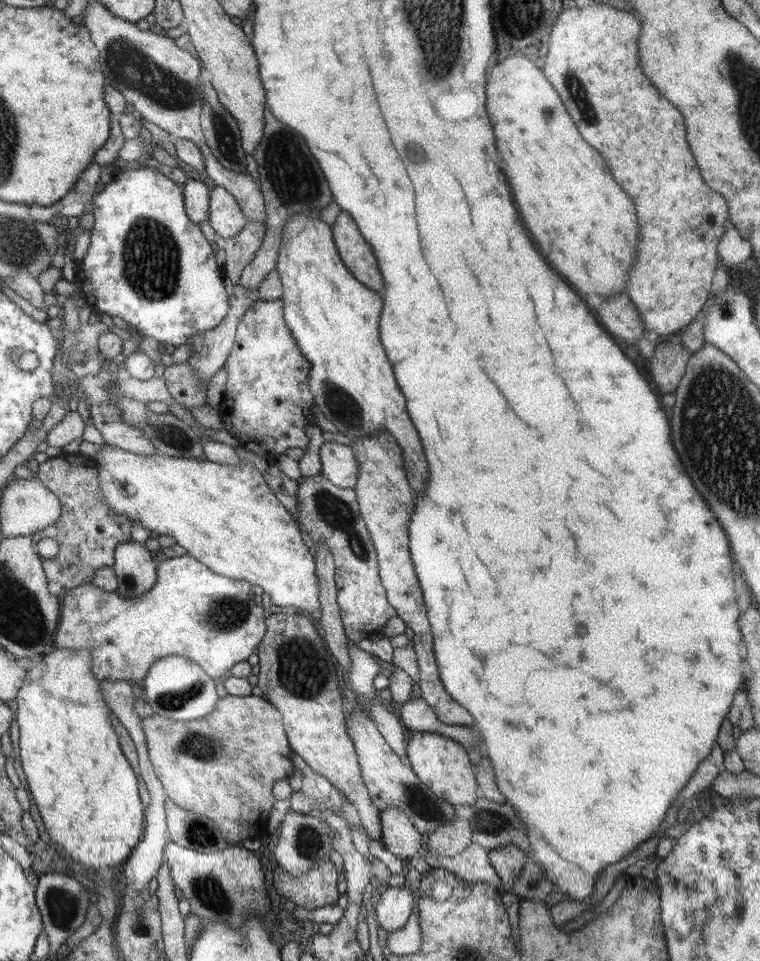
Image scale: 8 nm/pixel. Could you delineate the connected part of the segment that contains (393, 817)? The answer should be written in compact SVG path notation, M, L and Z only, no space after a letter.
M395 807L384 808L379 813L381 825L380 843L383 848L401 858L419 854L424 848L424 836L417 832L411 821Z

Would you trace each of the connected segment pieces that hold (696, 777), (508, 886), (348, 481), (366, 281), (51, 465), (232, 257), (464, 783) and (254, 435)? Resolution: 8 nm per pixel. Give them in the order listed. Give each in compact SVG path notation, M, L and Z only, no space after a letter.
M715 744L709 754L697 765L697 768L691 774L691 778L685 784L685 788L681 790L681 792L685 792L683 796L697 794L697 792L705 790L707 786L711 786L714 778L724 771L722 754L719 745Z
M505 846L487 851L488 861L495 874L501 880L500 892L512 892L513 881L528 860L526 854L516 846Z
M330 441L320 446L320 474L334 486L353 489L357 483L358 462L352 448Z
M340 212L333 223L332 239L347 270L366 288L379 293L383 281L372 248L355 228L347 212Z
M65 452L47 458L38 463L36 476L60 503L59 519L47 529L31 535L34 543L51 538L58 544L59 551L55 558L40 558L46 580L57 582L66 589L87 585L99 569L112 567L116 546L130 541L132 520L113 514L103 502L97 488L97 466L89 457Z
M246 221L245 226L224 242L225 262L222 272L231 285L239 285L241 271L251 262L266 233L266 222Z
M415 732L406 742L411 771L431 792L454 807L471 806L480 795L466 749L437 732Z
M257 300L240 318L236 326L234 343L226 358L227 381L223 398L217 406L224 429L231 434L245 450L261 456L268 463L286 448L308 447L308 438L303 426L316 424L311 408L315 405L308 385L308 362L302 357L291 331L283 318L281 300Z

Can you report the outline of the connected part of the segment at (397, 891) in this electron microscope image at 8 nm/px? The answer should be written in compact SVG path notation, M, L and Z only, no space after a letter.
M411 884L387 888L375 904L375 919L386 933L395 932L405 926L413 907L414 895Z

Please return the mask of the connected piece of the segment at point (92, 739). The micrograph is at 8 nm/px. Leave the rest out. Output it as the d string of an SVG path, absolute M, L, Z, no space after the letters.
M54 648L49 654L39 658L38 664L27 670L23 677L20 689L14 698L17 704L15 710L15 722L18 726L18 747L21 763L21 770L26 778L29 792L33 802L37 807L38 813L42 820L49 838L59 844L63 850L67 850L67 854L77 863L83 864L85 867L99 870L99 868L112 867L114 864L125 861L129 856L133 847L139 842L143 827L144 827L144 807L139 801L139 794L137 793L137 778L130 764L123 756L119 748L118 734L114 731L112 722L110 721L110 708L104 701L102 688L100 683L93 676L92 658L85 649L68 649L68 648Z

